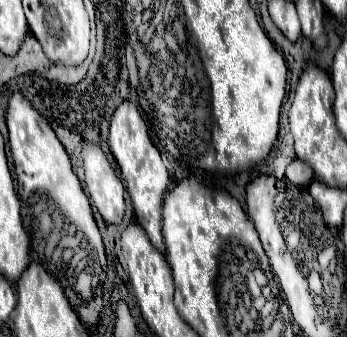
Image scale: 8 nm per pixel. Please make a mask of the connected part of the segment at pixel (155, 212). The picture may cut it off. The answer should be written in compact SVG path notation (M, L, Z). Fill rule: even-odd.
M124 101L122 105L116 107L116 111L114 111L112 119L110 119L108 143L110 143L110 151L112 151L114 159L116 159L116 163L120 167L122 179L126 183L126 189L130 193L136 221L146 231L150 243L160 253L164 253L164 239L162 239L162 199L164 199L164 193L166 193L168 185L172 183L172 179L170 179L170 173L166 169L166 165L162 163L160 151L154 147L154 143L152 143L152 139L148 135L146 121L142 119L142 115L138 113L138 109L136 109L134 103Z

